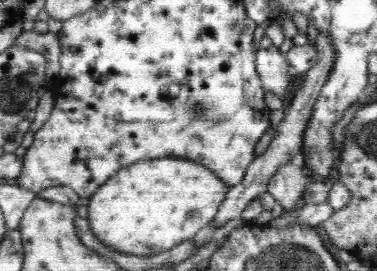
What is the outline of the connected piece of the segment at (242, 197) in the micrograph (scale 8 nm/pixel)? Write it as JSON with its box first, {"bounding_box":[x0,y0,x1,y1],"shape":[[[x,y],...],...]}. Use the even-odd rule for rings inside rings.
{"bounding_box":[211,33,335,228],"shape":[[[320,33],[317,36],[314,47],[318,53],[316,63],[307,72],[301,74],[302,79],[300,80],[299,88],[296,88],[295,92],[292,92],[289,107],[285,109],[286,114],[284,114],[283,119],[278,125],[276,135],[271,139],[265,152],[261,156],[256,156],[255,160],[251,162],[243,180],[239,184],[230,187],[229,191],[226,192],[226,198],[219,205],[219,210],[211,222],[213,225],[217,225],[217,228],[220,228],[226,222],[229,222],[229,220],[240,218],[242,210],[248,205],[249,201],[268,191],[267,184],[269,184],[271,176],[285,164],[295,163],[299,167],[304,166],[303,134],[305,134],[308,120],[311,120],[311,112],[313,112],[314,104],[317,102],[317,98],[319,98],[321,89],[328,81],[329,73],[331,68],[333,68],[333,61],[335,60],[335,51],[333,50],[331,39],[325,33]]]}

